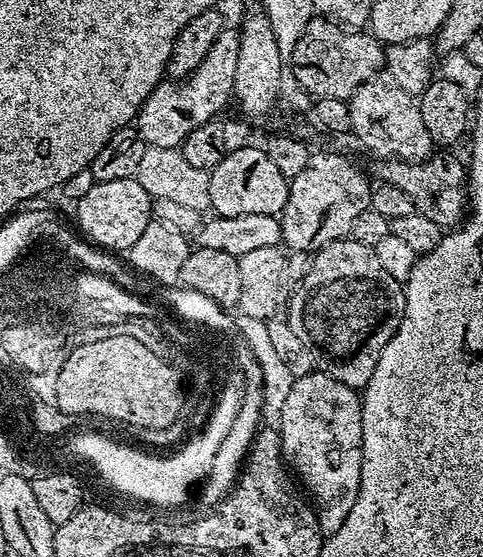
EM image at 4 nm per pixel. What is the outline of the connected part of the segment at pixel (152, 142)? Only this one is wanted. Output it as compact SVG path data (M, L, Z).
M228 26L193 76L184 80L166 78L154 88L136 117L138 133L146 139L149 147L181 149L192 130L204 126L204 122L213 116L221 116L227 111L226 103L229 100L231 102L234 96L236 64L240 62L240 40L239 29Z

